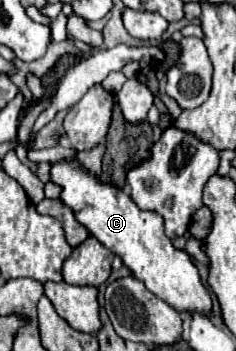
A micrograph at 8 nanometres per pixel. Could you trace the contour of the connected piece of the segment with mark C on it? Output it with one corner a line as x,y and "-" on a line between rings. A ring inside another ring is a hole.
78,159
54,163
50,175
52,181
62,187
62,203
74,211
76,219
86,229
90,229
90,233
102,245
106,245
114,255
122,259
122,263
132,271
136,279
146,285
146,289
150,289
158,299
166,301
180,313
212,313
212,299
208,289
200,283
196,265
186,251
176,249
166,237
164,221
158,213
142,211
126,191
108,183
100,183
94,175
82,169

